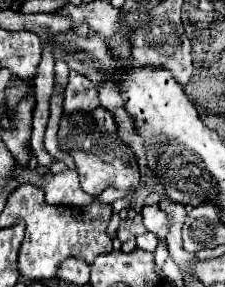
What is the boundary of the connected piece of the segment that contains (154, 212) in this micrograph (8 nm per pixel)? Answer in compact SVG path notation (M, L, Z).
M153 205L153 207L143 207L141 215L143 215L143 225L145 225L151 233L155 233L159 239L165 239L165 237L167 237L169 227L171 227L171 219L167 217L167 213L165 213L161 207L157 207L157 205Z

